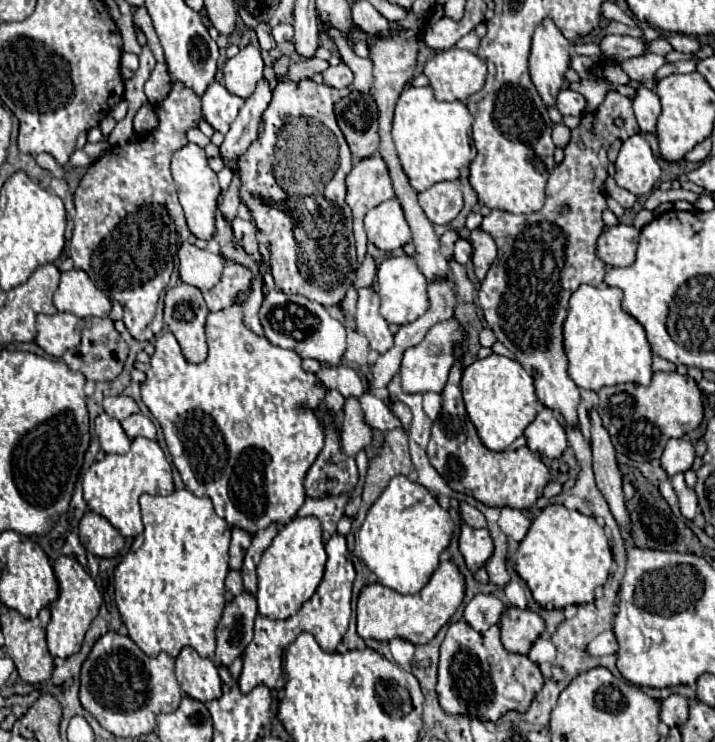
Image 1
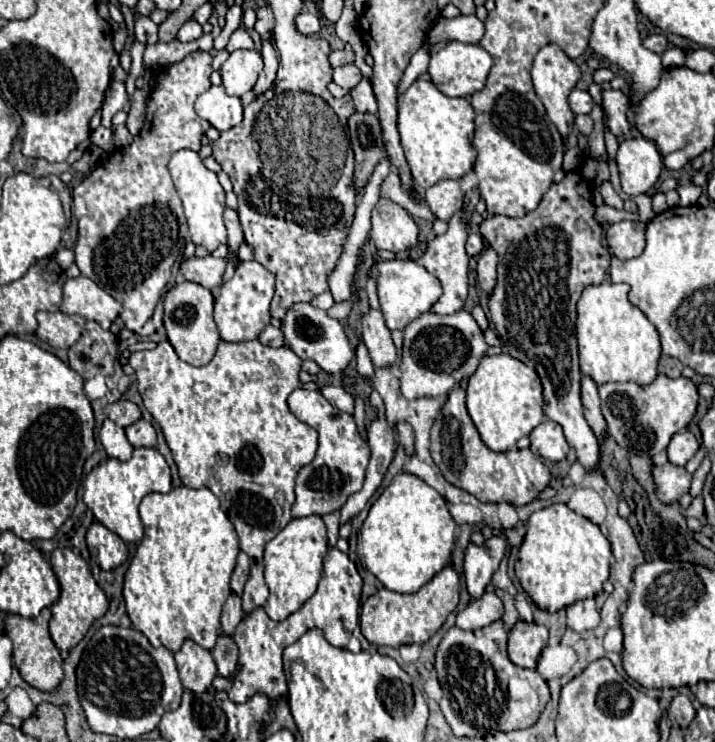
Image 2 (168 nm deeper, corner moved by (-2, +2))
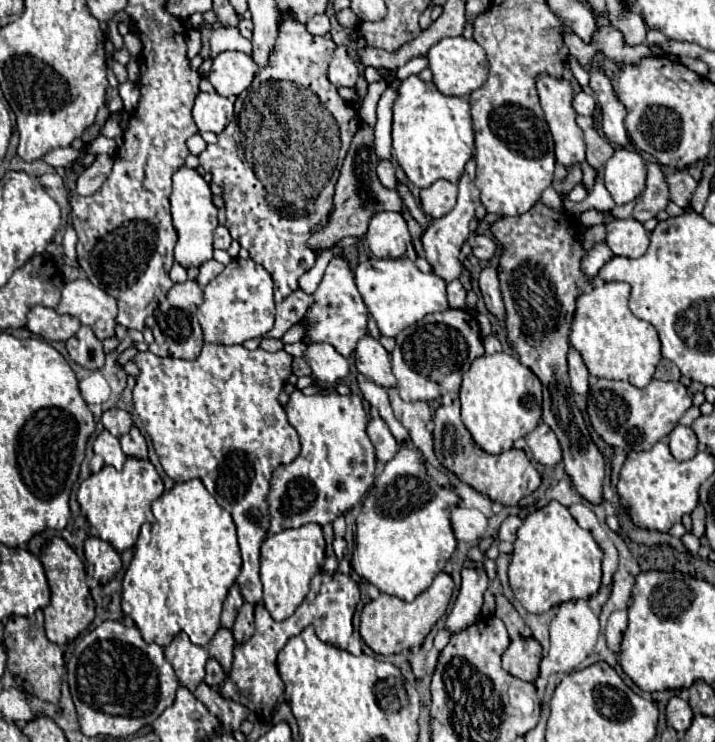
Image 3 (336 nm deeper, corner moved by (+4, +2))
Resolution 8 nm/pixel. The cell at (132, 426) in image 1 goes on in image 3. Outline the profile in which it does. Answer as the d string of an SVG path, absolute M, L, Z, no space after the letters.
M136 426L130 428L128 434L120 436L122 442L122 450L126 456L136 456L136 458L148 458L148 448L146 448L146 440L140 434L140 430Z

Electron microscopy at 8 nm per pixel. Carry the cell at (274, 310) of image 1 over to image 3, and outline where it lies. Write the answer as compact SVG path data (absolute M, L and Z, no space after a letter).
M308 342L304 360L310 364L314 376L324 384L334 384L336 380L342 380L350 370L348 360L340 352L336 352L334 346L324 342Z

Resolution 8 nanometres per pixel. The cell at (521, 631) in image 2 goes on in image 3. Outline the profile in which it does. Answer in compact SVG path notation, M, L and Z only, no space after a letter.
M514 638L502 654L502 666L512 676L526 682L534 682L538 676L538 664L542 658L542 646L536 638Z

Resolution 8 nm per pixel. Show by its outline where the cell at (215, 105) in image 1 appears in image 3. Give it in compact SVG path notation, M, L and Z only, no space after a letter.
M200 92L196 96L192 116L200 132L220 134L234 118L234 104L230 98L224 98L216 92Z

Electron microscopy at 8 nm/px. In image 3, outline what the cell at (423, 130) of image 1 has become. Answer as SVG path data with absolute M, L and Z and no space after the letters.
M408 76L394 102L392 150L394 160L402 166L414 186L428 188L440 178L456 184L466 162L474 154L474 130L468 100L460 96L444 96L432 82Z

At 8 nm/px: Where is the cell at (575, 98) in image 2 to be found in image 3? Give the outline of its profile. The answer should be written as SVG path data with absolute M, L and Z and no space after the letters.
M578 92L574 96L574 100L572 100L572 108L576 110L576 114L582 114L582 116L592 116L594 106L596 106L594 98L590 94L586 94L586 92Z

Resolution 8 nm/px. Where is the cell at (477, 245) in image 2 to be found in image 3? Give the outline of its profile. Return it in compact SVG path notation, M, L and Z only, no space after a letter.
M472 234L468 238L468 244L472 248L472 254L476 258L480 258L480 260L490 260L494 256L494 252L496 252L494 240L488 238L488 236L482 236L482 234Z

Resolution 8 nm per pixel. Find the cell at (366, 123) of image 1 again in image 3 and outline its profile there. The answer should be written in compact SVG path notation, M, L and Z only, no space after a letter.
M362 124L350 142L350 150L340 170L336 196L334 196L334 212L330 214L328 226L322 232L314 232L314 236L310 238L310 248L324 250L324 248L332 248L344 236L364 236L368 230L368 222L376 212L402 210L402 200L398 192L382 188L376 176L376 164L378 164L378 158L374 152L374 128L370 124Z

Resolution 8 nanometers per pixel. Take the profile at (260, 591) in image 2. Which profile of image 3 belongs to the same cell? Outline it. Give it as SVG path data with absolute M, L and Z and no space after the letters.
M244 602L242 608L238 610L238 616L236 616L236 622L234 622L234 628L232 628L236 644L248 640L254 634L254 606L256 604Z

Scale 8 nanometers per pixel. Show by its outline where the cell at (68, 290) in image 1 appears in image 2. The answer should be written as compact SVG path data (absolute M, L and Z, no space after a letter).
M86 276L66 280L60 310L64 314L78 314L86 320L96 320L104 330L110 330L112 322L122 312L120 302Z

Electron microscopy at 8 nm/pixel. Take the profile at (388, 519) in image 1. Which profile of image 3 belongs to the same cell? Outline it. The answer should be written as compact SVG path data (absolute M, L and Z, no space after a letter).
M400 450L382 466L356 518L354 572L380 592L412 602L444 570L444 564L456 550L456 538L450 526L450 510L456 504L458 496L450 488L438 486L426 474L418 450Z

